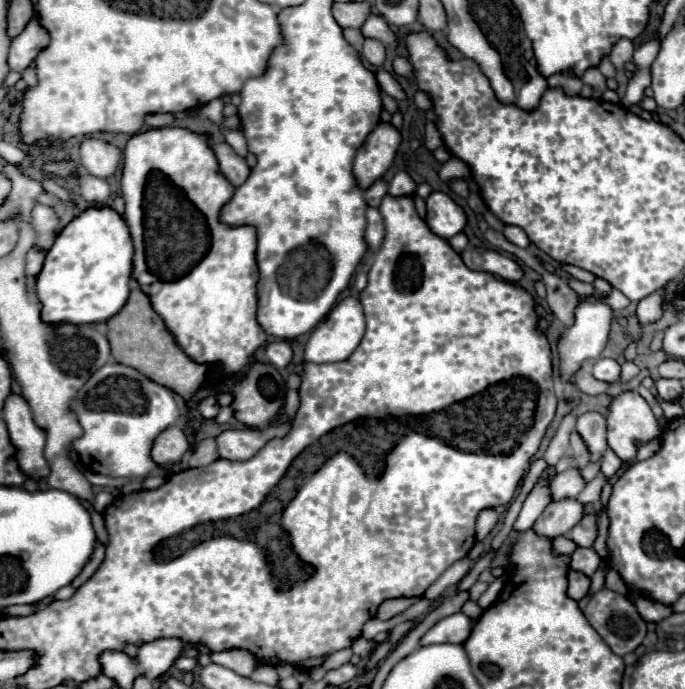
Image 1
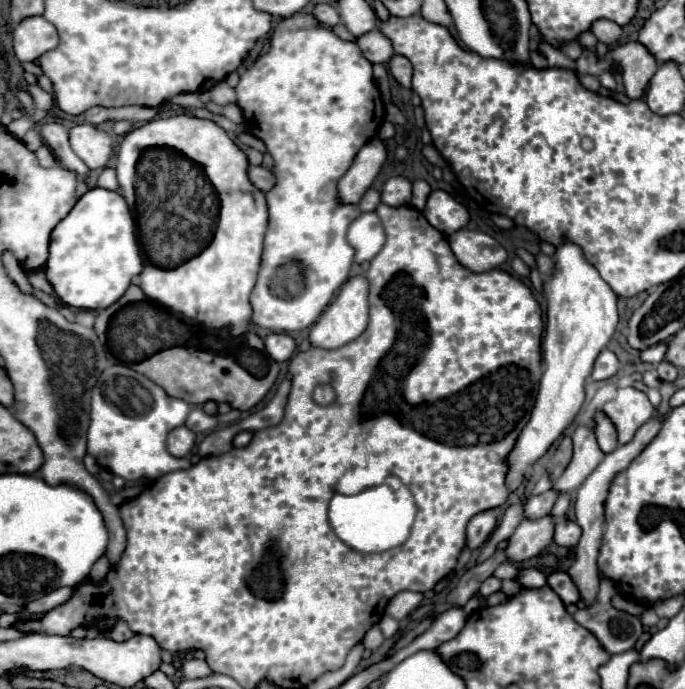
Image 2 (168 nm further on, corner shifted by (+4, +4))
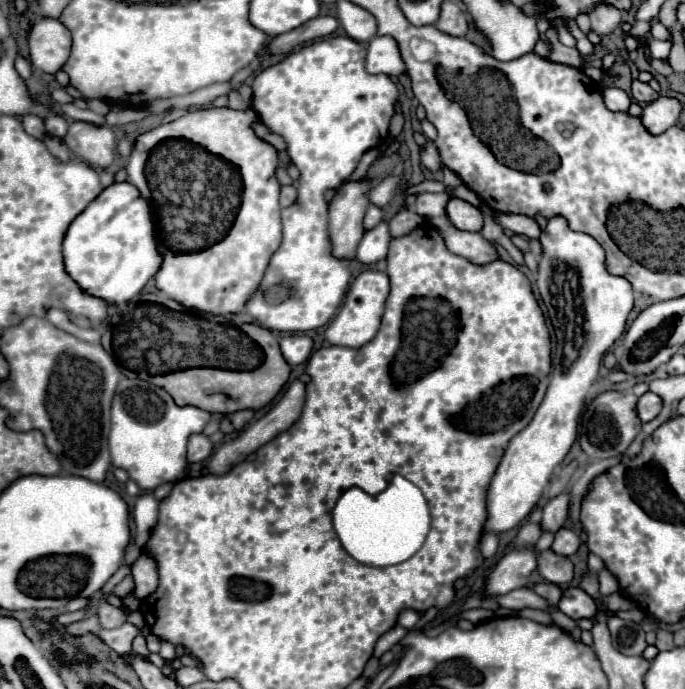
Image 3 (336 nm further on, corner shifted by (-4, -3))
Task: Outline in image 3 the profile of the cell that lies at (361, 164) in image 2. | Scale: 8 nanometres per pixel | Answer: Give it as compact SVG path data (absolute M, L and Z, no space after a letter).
M368 182L344 184L328 206L328 236L332 256L354 260L356 248L364 236L364 212L368 206Z

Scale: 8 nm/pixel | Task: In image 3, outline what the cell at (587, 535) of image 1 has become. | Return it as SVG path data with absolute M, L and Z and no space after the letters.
M560 528L554 536L554 542L552 542L552 550L560 556L572 556L580 546L580 538L576 532L568 530L568 528Z

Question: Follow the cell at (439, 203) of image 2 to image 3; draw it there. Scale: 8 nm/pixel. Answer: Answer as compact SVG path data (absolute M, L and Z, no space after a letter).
M452 198L452 200L448 202L448 208L446 208L446 210L448 210L450 222L452 222L456 228L460 228L460 230L470 230L470 232L480 232L480 230L482 230L484 216L482 216L482 212L480 212L476 206L472 206L472 204L464 202L464 200Z

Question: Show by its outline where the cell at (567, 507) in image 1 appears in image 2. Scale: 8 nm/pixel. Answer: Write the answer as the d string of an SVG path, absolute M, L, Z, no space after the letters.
M544 515L540 519L522 519L512 537L508 539L508 559L524 561L536 557L554 541L556 519L552 515Z

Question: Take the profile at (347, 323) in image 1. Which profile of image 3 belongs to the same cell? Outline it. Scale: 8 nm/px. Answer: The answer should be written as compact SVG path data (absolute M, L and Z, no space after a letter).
M364 270L352 284L350 290L336 314L336 318L328 324L324 336L334 346L348 346L348 348L360 348L366 342L370 342L380 326L380 318L384 314L384 302L390 292L390 280L386 272L380 270Z

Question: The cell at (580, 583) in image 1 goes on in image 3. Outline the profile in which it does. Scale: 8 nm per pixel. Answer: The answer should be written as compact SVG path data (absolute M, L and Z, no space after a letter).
M568 588L562 596L562 600L558 602L558 608L574 618L574 620L580 620L580 618L594 618L598 614L598 606L596 602L592 600L592 596L588 596L582 588Z

